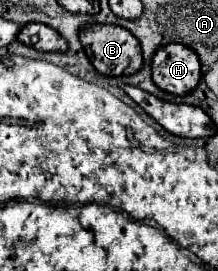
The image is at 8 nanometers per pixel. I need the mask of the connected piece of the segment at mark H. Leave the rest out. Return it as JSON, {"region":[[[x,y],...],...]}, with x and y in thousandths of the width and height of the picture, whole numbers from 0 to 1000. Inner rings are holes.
{"region":[[[830,159],[729,173],[702,203],[702,299],[729,328],[849,351],[904,321],[922,292],[922,232],[894,188]]]}

